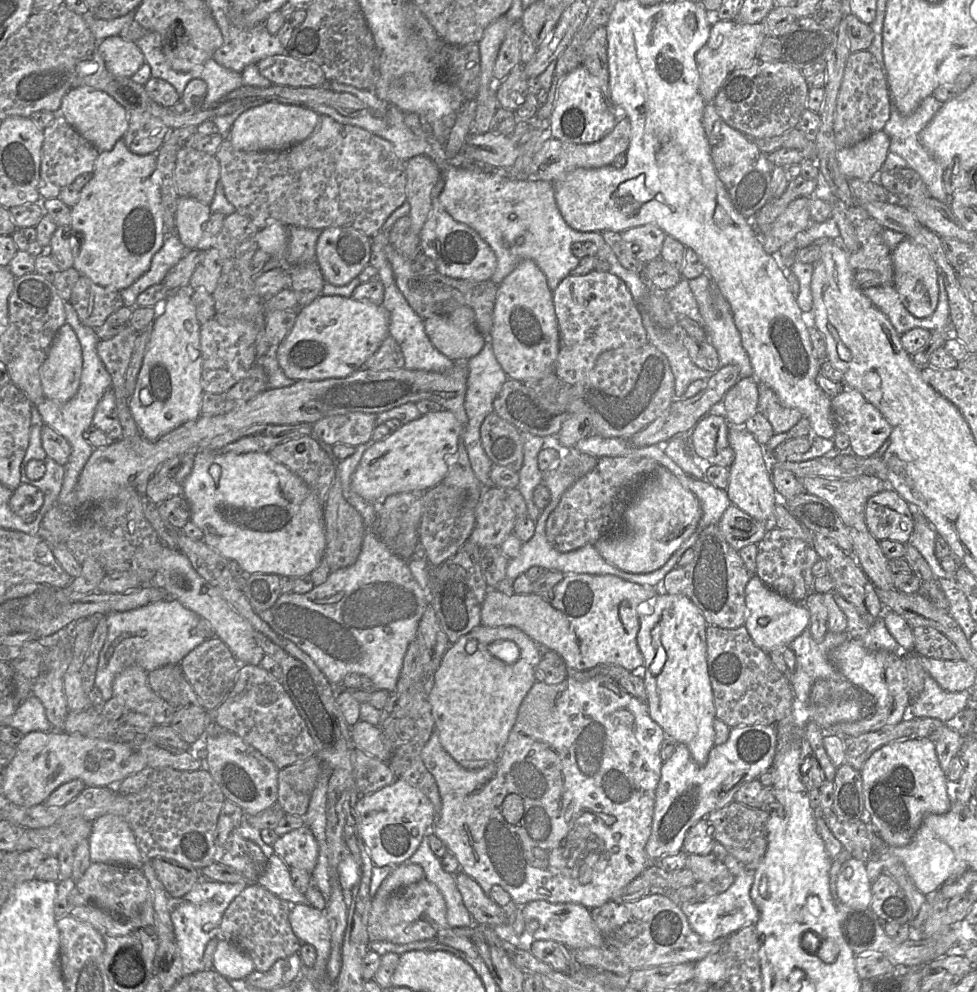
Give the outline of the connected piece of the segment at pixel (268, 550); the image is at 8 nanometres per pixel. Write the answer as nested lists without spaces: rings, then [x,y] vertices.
[[[199,451],[182,487],[182,496],[190,506],[190,521],[202,530],[203,541],[224,558],[237,562],[246,575],[261,573],[300,577],[311,574],[324,557],[326,533],[323,507],[298,476],[268,453]]]

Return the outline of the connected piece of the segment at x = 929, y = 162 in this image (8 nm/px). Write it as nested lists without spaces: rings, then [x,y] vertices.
[[[931,95],[924,98],[911,114],[903,115],[894,103],[891,103],[890,118],[883,128],[883,131],[890,138],[889,151],[901,156],[907,162],[908,167],[915,170],[921,176],[931,197],[942,203],[949,204],[951,196],[945,192],[943,186],[944,168],[919,140],[921,131],[929,124],[942,106],[943,103]]]

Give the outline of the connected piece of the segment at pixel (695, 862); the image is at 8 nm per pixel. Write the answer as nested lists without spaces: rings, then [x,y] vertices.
[[[712,853],[708,855],[687,854],[687,865],[696,879],[709,884],[718,893],[725,892],[735,880],[724,862],[718,860]]]

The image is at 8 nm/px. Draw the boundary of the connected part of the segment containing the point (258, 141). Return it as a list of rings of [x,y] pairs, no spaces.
[[[270,101],[244,111],[232,124],[228,139],[233,147],[243,151],[283,150],[308,138],[320,117],[307,107]]]

